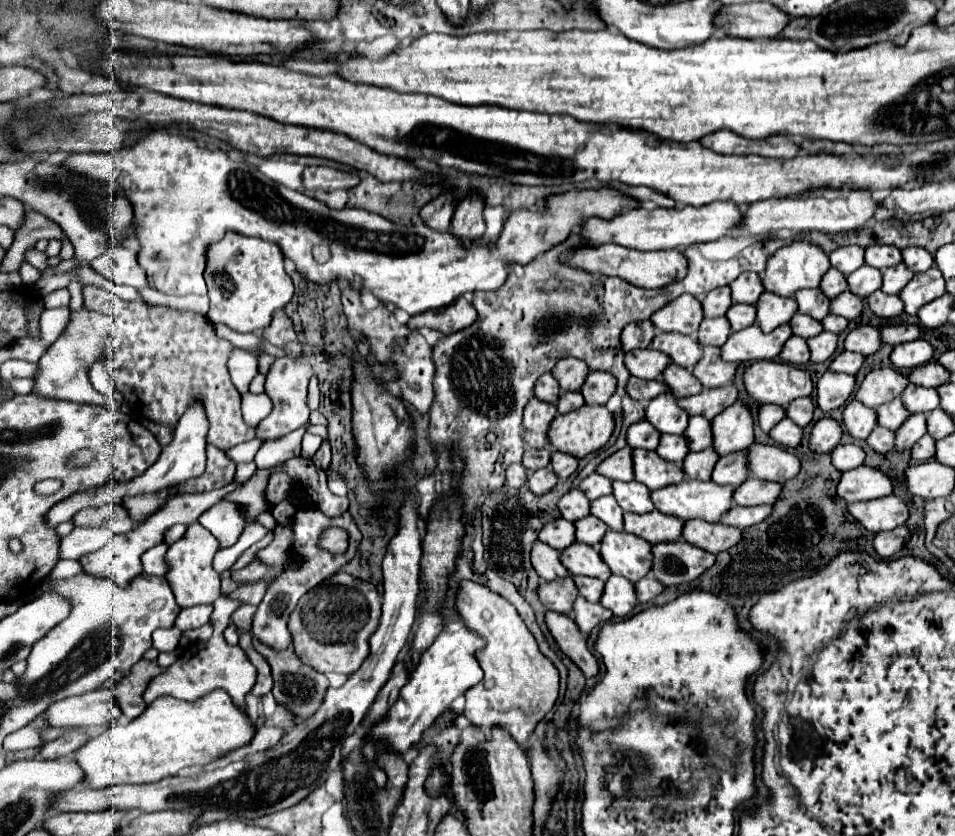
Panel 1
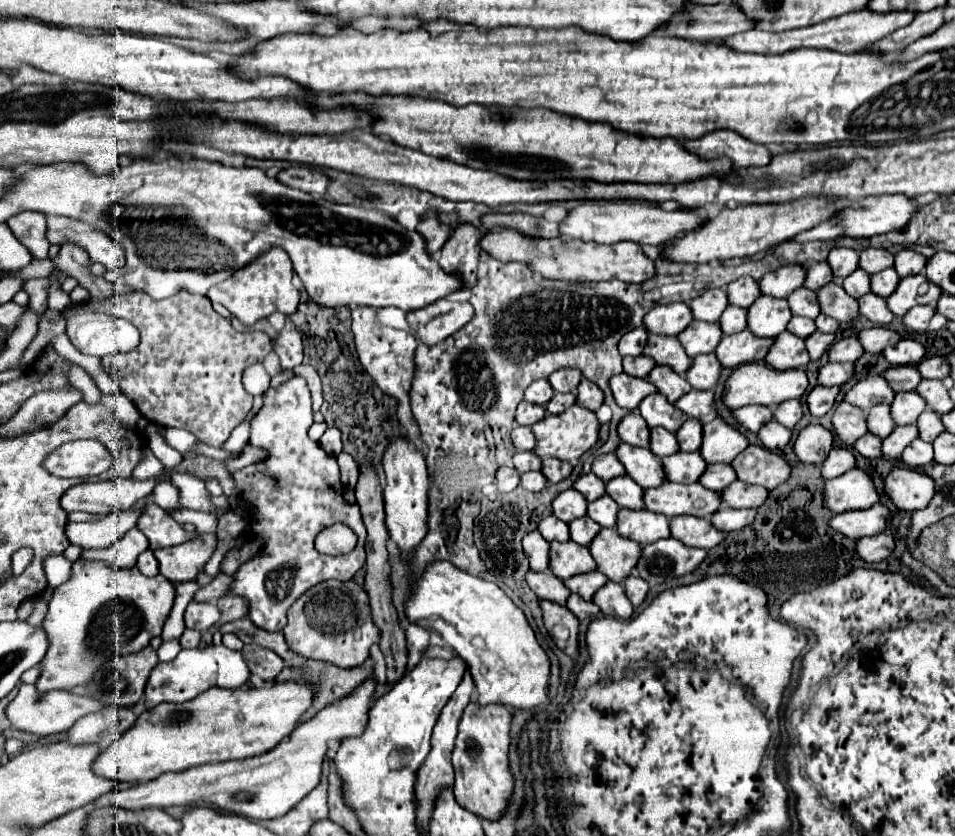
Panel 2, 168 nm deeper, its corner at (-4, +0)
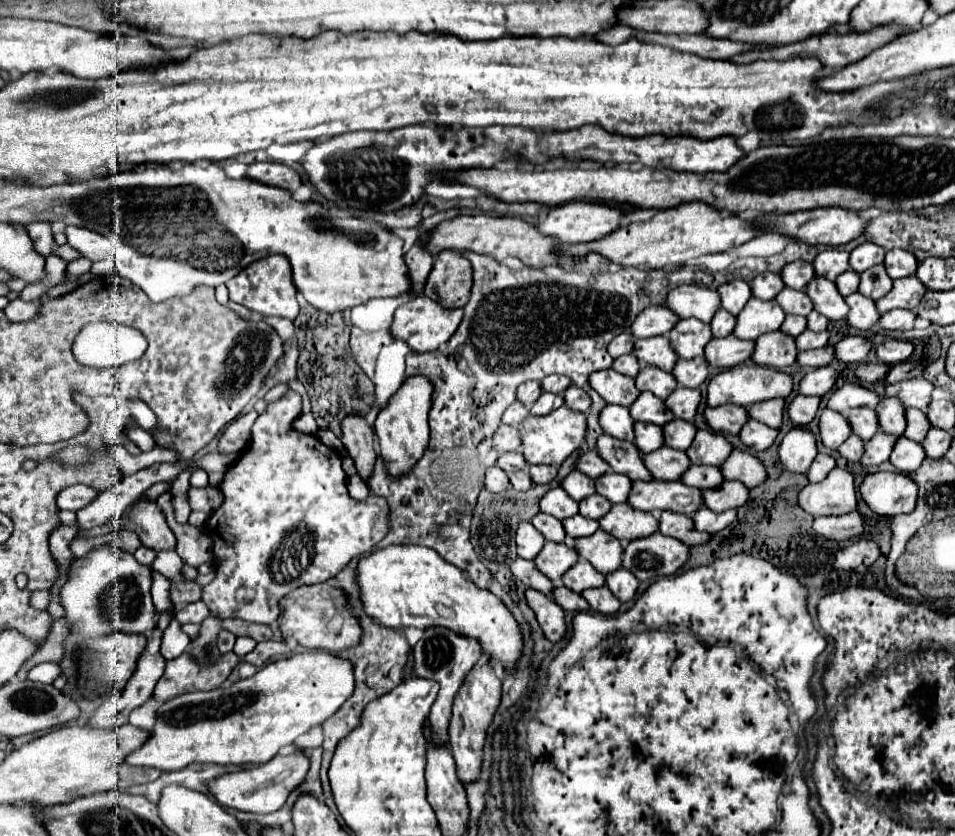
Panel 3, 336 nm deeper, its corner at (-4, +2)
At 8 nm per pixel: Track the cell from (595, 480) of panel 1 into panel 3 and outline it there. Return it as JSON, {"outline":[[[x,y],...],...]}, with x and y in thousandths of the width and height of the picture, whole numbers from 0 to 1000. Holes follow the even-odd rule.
{"outline":[[[599,562],[599,565],[586,577],[586,581],[588,581],[588,584],[593,586],[593,591],[595,591],[597,596],[601,596],[601,598],[609,598],[609,596],[614,596],[614,593],[618,593],[618,591],[624,589],[624,586],[622,586],[622,574],[616,572],[614,567],[605,565],[605,562]]]}

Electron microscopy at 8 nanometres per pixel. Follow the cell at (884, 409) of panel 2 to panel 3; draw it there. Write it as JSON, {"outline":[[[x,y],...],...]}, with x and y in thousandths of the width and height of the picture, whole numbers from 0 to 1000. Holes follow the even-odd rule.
{"outline":[[[894,488],[886,495],[892,519],[896,519],[903,526],[911,526],[919,517],[919,500],[917,493],[911,488]]]}

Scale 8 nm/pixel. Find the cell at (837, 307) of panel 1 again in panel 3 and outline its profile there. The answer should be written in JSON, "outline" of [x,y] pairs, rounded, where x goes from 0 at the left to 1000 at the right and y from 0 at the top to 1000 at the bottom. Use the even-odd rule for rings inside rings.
{"outline":[[[850,333],[844,342],[844,352],[850,359],[850,366],[854,373],[863,376],[867,383],[882,383],[888,376],[888,366],[880,349],[875,347],[875,340],[865,333]]]}

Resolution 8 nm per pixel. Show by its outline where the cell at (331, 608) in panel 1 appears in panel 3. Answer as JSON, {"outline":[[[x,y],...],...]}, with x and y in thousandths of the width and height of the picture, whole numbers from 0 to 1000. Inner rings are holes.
{"outline":[[[346,696],[314,701],[306,706],[302,713],[295,715],[293,730],[295,732],[293,732],[291,746],[293,746],[295,761],[308,763],[318,775],[339,775],[343,780],[356,780],[360,775],[373,773],[379,758],[375,742],[366,732],[362,713]]]}

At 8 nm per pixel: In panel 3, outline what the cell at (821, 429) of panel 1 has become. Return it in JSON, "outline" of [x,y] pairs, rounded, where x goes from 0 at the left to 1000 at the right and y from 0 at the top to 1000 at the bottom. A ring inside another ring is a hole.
{"outline":[[[829,512],[815,533],[815,548],[823,562],[842,567],[857,543],[854,524],[842,512]]]}

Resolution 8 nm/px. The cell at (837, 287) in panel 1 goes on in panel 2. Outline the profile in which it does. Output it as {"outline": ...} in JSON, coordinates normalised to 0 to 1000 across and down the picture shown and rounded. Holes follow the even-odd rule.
{"outline":[[[854,313],[846,321],[846,330],[844,330],[844,344],[850,344],[850,347],[857,347],[861,344],[861,340],[867,340],[867,337],[877,337],[871,328],[871,321],[867,313]]]}

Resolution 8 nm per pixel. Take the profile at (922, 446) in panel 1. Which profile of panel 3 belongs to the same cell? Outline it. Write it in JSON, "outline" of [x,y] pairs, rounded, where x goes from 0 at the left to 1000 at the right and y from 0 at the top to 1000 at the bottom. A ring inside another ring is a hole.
{"outline":[[[942,522],[940,529],[936,531],[936,538],[932,543],[932,553],[947,567],[957,565],[965,550],[968,550],[968,538],[961,529],[953,529],[949,522]]]}

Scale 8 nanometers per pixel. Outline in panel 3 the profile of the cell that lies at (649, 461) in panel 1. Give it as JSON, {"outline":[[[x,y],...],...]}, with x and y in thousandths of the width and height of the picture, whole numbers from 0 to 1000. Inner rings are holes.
{"outline":[[[628,519],[624,526],[624,541],[630,550],[637,553],[643,565],[658,569],[660,574],[683,574],[681,565],[672,555],[670,541],[664,529],[645,526],[637,519]]]}

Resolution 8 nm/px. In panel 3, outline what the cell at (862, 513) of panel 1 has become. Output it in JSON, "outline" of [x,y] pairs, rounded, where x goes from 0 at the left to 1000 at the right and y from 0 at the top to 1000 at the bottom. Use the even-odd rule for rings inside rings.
{"outline":[[[894,610],[890,615],[884,615],[884,617],[867,617],[867,620],[852,620],[852,636],[863,641],[863,644],[869,644],[869,646],[875,646],[875,648],[882,648],[882,646],[890,646],[890,644],[896,644],[903,639],[903,617]]]}

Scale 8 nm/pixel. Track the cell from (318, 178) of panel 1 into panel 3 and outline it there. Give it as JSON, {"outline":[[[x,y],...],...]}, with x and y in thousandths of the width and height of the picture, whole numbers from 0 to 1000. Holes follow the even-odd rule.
{"outline":[[[283,194],[262,196],[258,203],[258,213],[266,213],[268,218],[291,222],[297,227],[310,227],[314,222],[314,211],[310,208],[310,203],[297,196],[283,196]]]}

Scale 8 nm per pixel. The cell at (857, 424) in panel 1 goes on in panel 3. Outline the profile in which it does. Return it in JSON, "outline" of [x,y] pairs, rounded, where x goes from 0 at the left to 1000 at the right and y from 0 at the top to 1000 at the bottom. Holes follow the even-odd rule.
{"outline":[[[863,490],[859,495],[857,512],[859,512],[859,529],[867,538],[875,538],[890,522],[888,502],[873,490]]]}

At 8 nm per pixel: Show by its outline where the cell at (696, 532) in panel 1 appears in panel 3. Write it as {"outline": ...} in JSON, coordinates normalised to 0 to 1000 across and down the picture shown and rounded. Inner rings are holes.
{"outline":[[[693,612],[689,620],[689,634],[695,641],[708,644],[718,653],[729,653],[729,651],[737,651],[743,646],[743,639],[739,636],[731,636],[727,634],[727,624],[725,620],[716,617],[716,615],[706,615],[706,612]]]}

